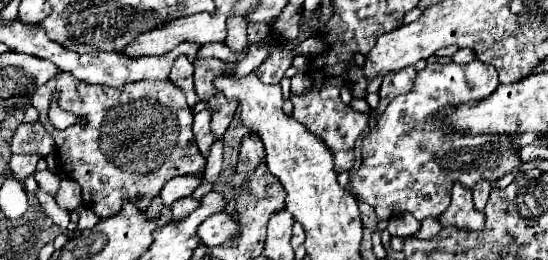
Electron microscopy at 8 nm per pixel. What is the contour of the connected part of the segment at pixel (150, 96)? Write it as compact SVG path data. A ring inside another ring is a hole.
M58 73L56 77L40 85L40 89L36 89L30 101L32 101L32 107L36 107L40 113L38 121L44 125L48 133L52 133L56 141L56 157L58 157L60 169L64 171L66 177L80 183L84 207L94 211L100 219L116 215L122 209L124 199L136 201L136 205L146 209L150 201L160 193L164 183L176 175L204 173L206 159L198 153L198 149L194 149L194 143L190 143L194 141L192 127L184 125L184 121L192 121L192 109L188 107L184 93L170 81L138 81L138 83L128 83L114 89L114 87L76 81L70 73ZM52 95L58 95L58 105L64 111L74 113L78 119L84 117L88 123L84 127L76 123L64 131L50 127L48 99L52 99Z

